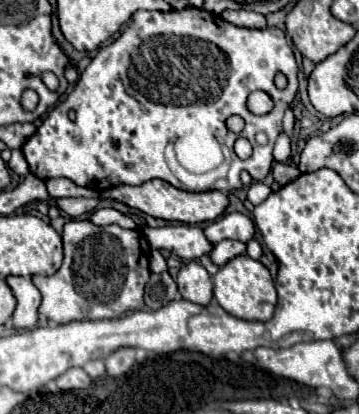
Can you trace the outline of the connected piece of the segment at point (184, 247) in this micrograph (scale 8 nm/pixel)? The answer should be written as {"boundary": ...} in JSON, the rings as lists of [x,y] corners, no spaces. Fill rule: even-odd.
{"boundary":[[[165,226],[165,228],[143,228],[147,242],[151,240],[151,248],[175,252],[179,258],[197,260],[213,250],[213,244],[207,240],[205,232],[199,226]]]}

